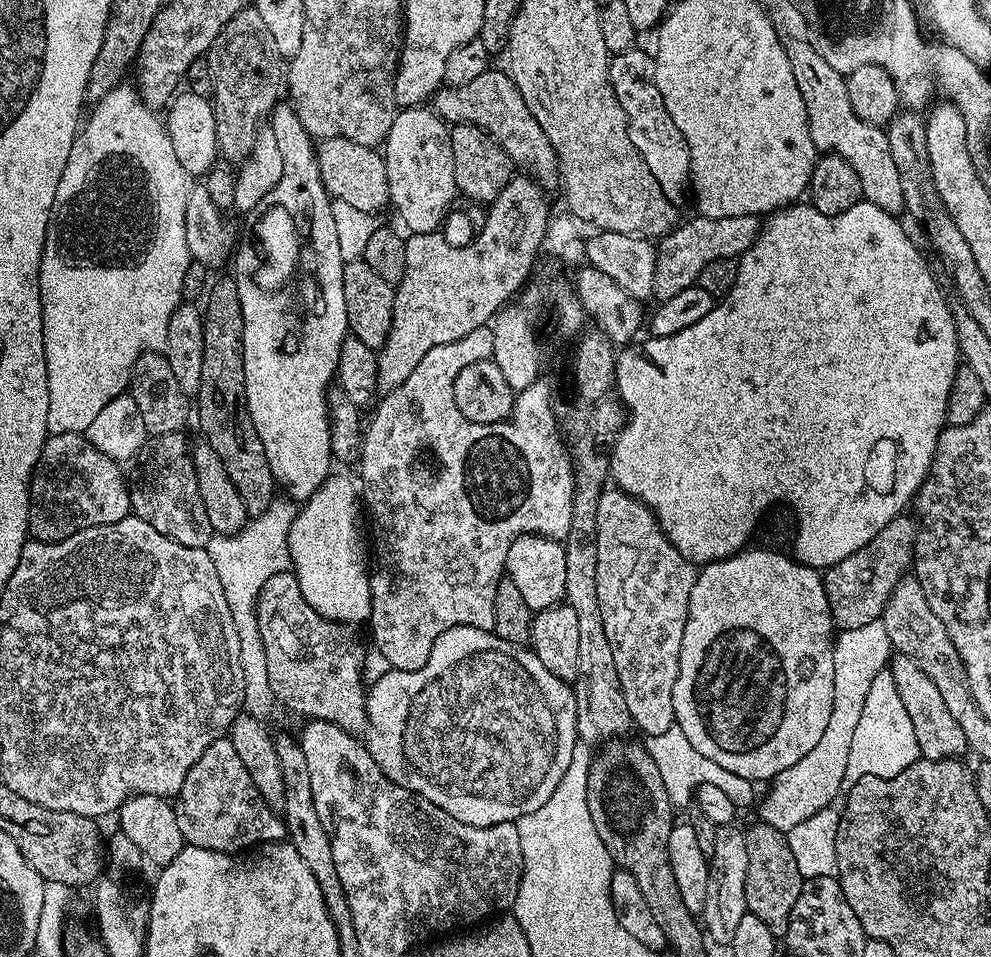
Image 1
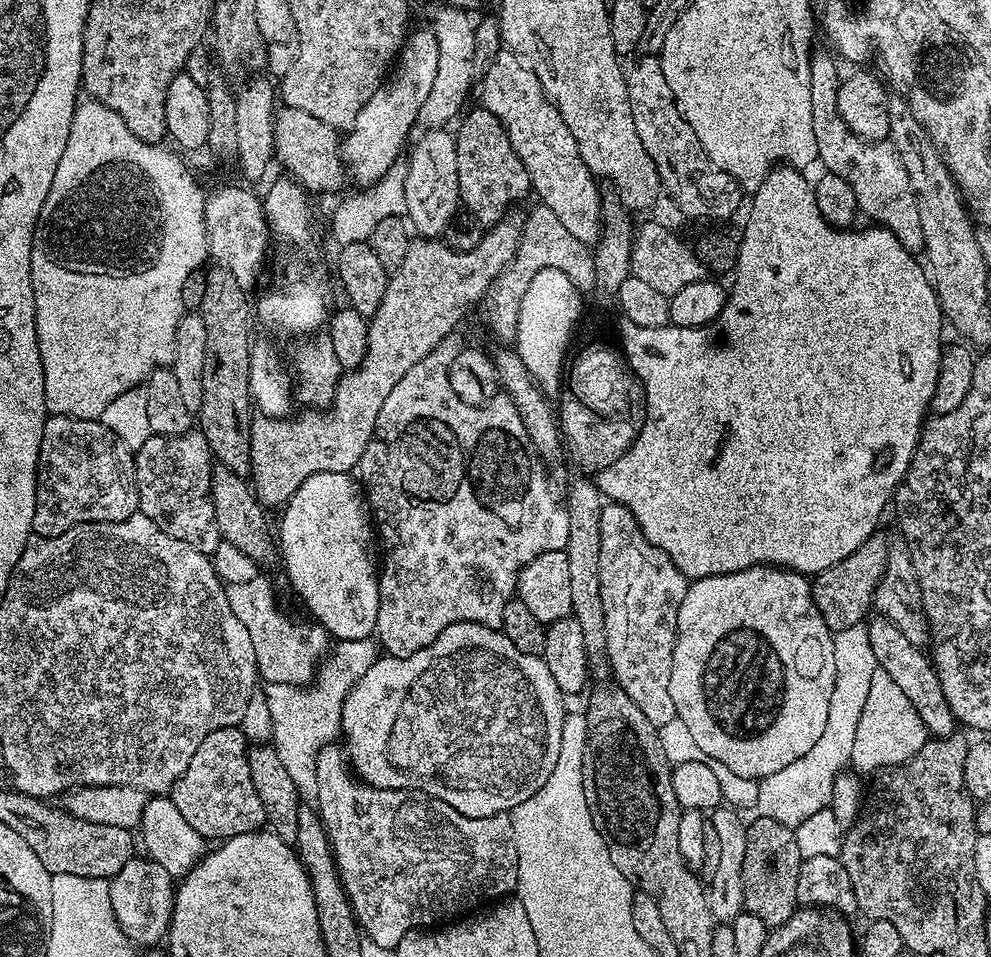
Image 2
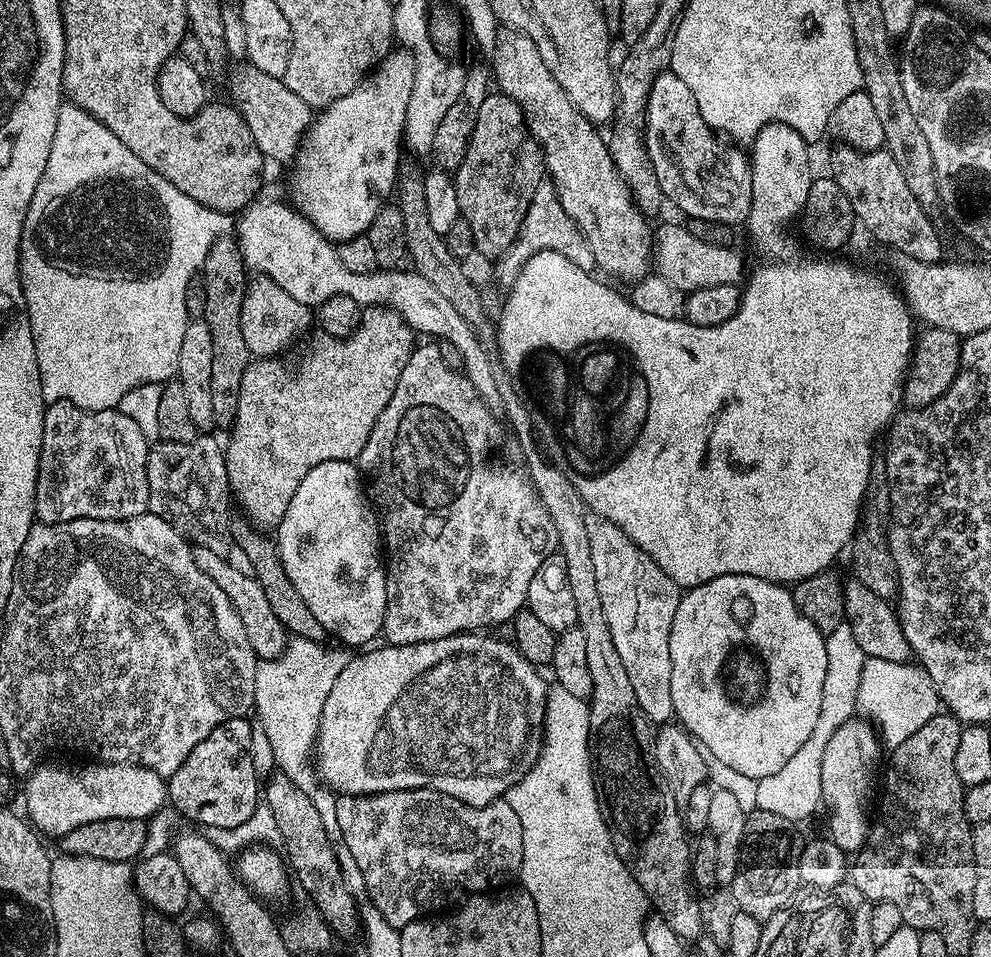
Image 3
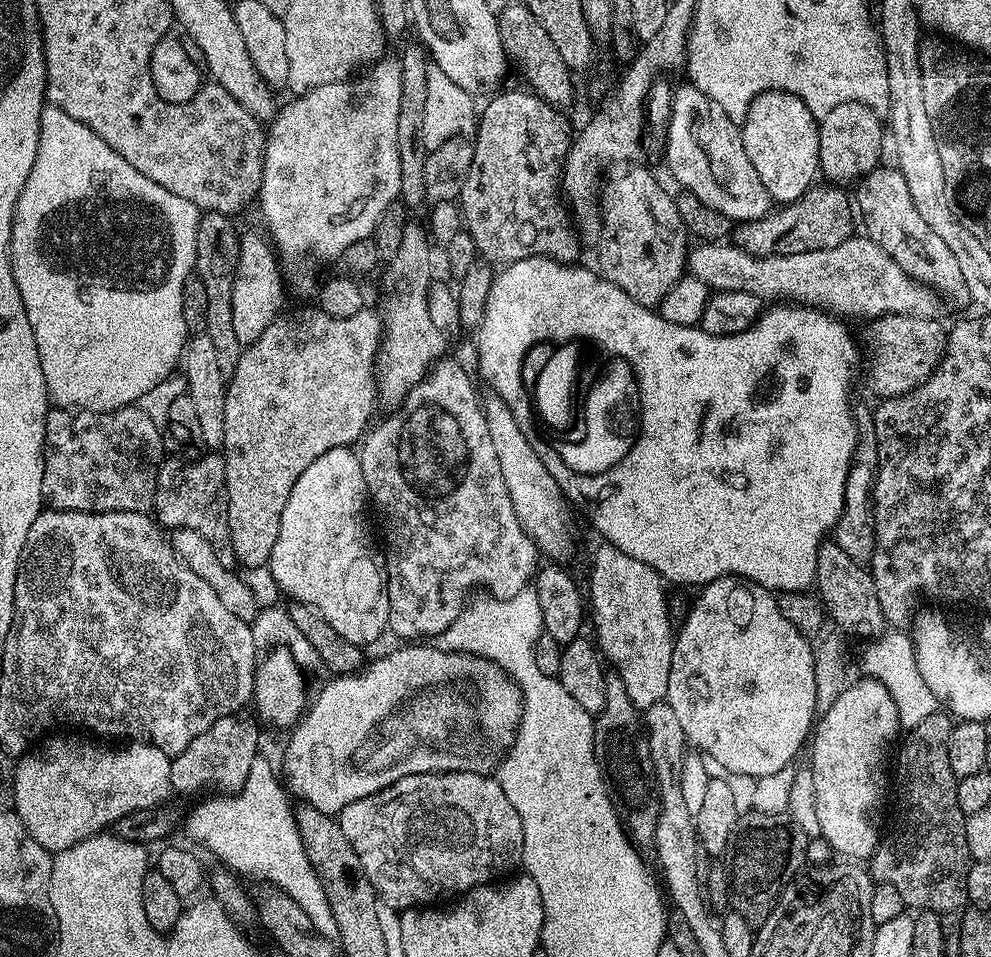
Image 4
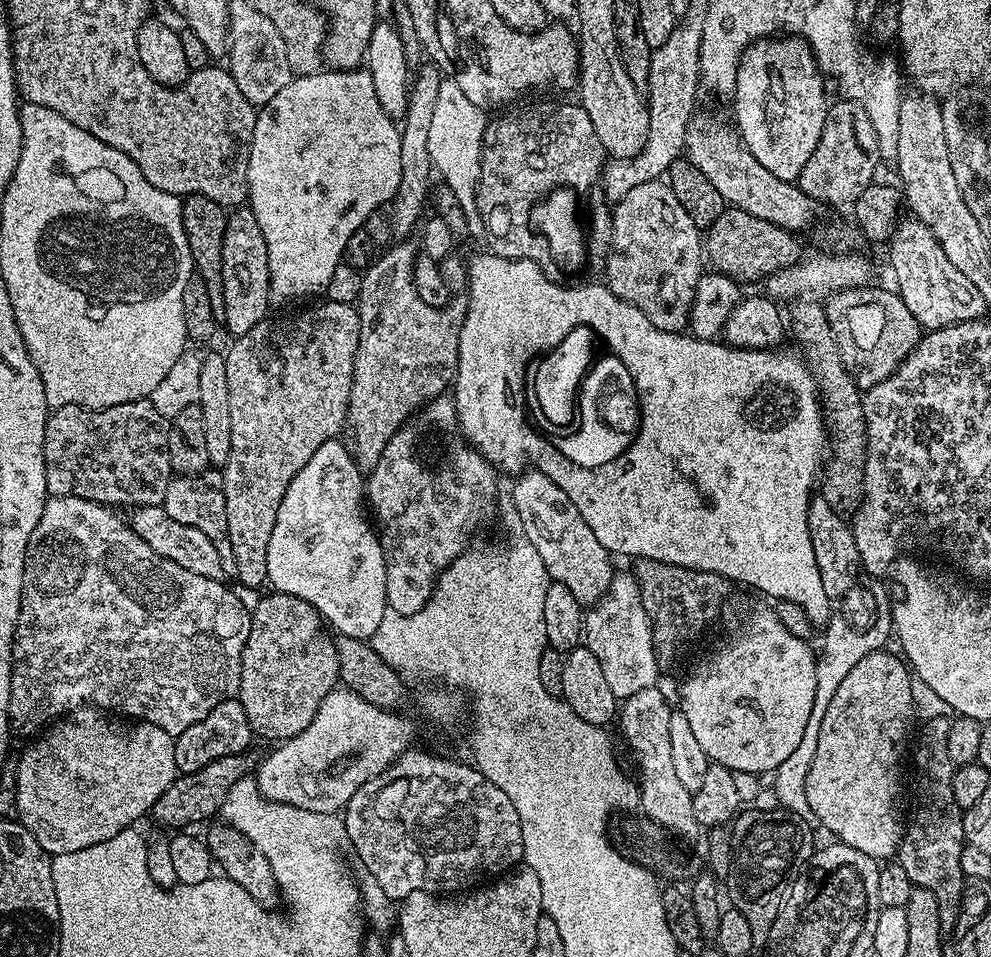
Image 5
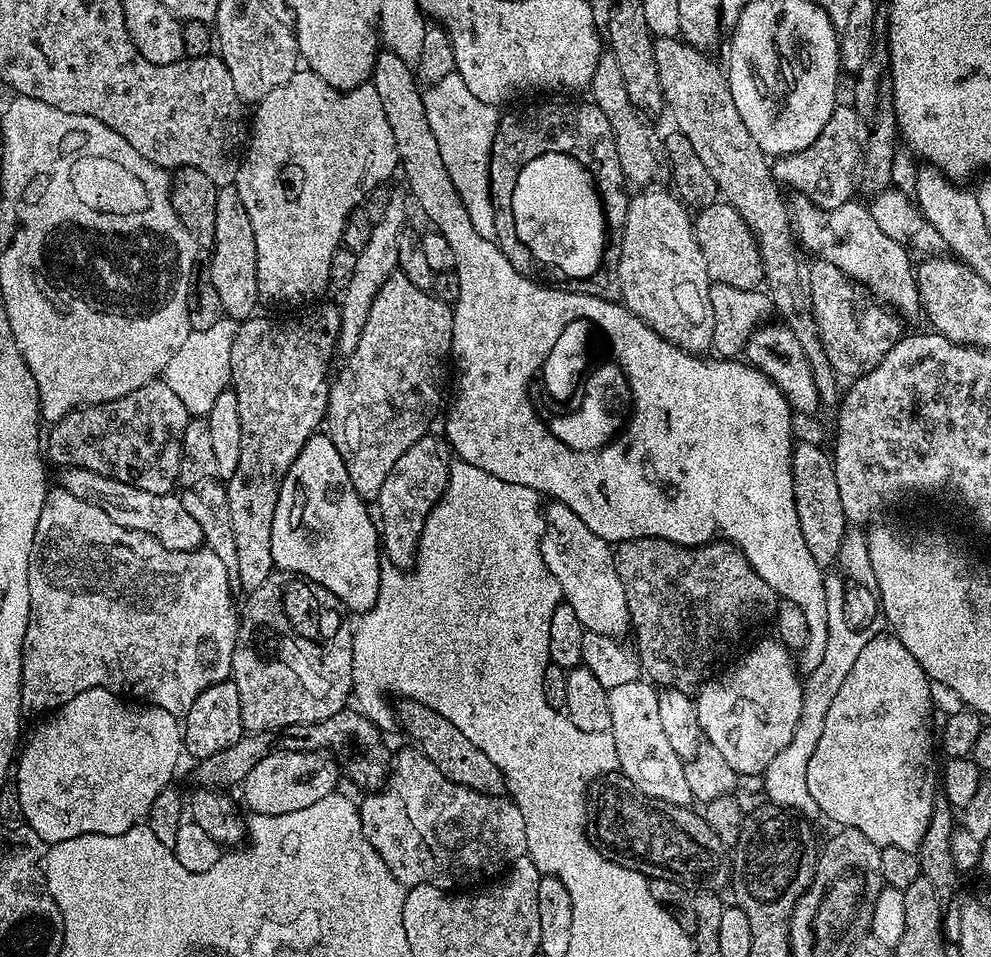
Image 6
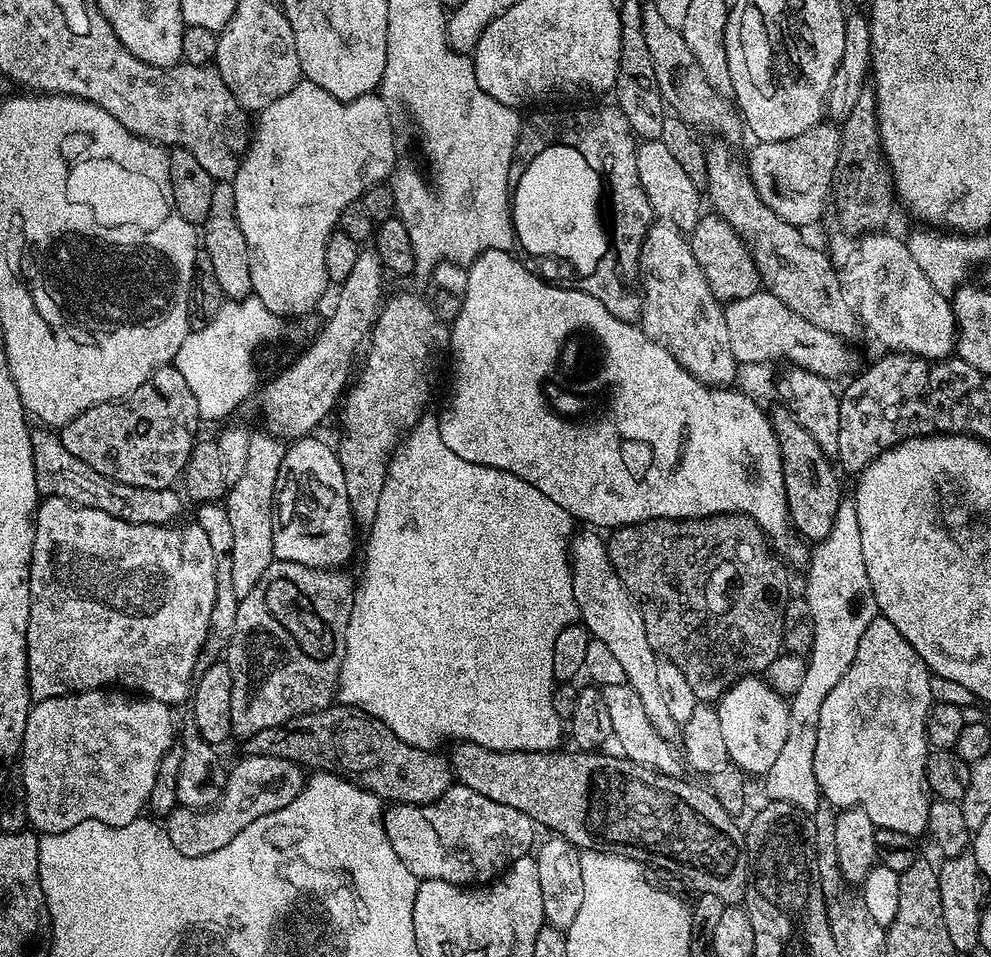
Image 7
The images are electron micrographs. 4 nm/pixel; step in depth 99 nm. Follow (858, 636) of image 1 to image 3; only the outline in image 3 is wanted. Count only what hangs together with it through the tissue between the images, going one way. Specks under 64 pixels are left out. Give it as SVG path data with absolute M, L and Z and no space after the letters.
M847 622L827 633L826 640L826 677L822 686L821 711L813 733L806 738L805 744L775 774L768 774L757 780L757 808L767 810L793 822L808 817L816 808L819 809L821 794L822 757L826 745L839 726L853 719L856 712L858 683L861 681L862 666L866 659L864 651Z

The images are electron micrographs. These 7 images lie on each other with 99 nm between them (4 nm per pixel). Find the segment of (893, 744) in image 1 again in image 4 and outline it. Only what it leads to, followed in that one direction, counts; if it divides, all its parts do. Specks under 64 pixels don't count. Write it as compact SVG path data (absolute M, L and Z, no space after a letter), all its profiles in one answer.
M885 631L865 648L868 649L860 656L860 668L864 671L861 673L881 684L890 694L890 698L894 698L894 706L898 706L901 729L907 730L918 726L918 722L930 718L930 714L938 710L938 702L934 694L930 694L930 686L926 686L922 674L918 674L918 662L914 654L912 638L907 631Z

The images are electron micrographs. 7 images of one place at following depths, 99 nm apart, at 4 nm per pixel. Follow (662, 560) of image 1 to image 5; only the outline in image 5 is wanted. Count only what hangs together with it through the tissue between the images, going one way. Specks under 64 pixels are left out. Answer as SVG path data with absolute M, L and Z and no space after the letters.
M613 575L604 597L585 611L582 644L594 658L598 658L598 666L602 666L602 674L610 690L614 690L617 701L638 694L638 690L657 687L656 679L662 664L656 658L650 618L646 606L642 606L642 594L635 575Z

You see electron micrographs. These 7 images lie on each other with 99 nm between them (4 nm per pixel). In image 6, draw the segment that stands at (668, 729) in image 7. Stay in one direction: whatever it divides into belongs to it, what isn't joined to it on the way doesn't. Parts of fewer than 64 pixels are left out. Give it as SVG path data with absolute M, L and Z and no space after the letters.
M552 500L549 505L549 508L547 505L543 509L544 526L540 534L540 549L550 574L554 574L554 578L560 583L563 603L570 605L574 614L578 614L578 622L582 622L587 631L617 638L623 637L625 635L623 632L629 631L630 621L626 590L616 569L616 553L613 545L598 538L598 534L594 534L594 530L590 530L590 526L586 526L586 522L582 522L582 518L578 518L578 514L574 514L574 510L570 510L570 506L566 506L561 500Z

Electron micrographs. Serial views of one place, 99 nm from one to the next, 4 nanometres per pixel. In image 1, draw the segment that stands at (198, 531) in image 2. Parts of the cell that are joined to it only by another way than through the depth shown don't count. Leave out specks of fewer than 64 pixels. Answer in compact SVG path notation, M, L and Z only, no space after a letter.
M183 431L170 434L149 436L144 445L136 451L134 465L136 469L130 472L128 493L132 503L132 512L139 520L150 522L158 534L166 534L174 542L191 548L207 548L214 535L210 526L210 518L206 518L206 506L202 506L202 494L198 494L198 478L194 474L194 462L190 451L190 440L184 437Z

